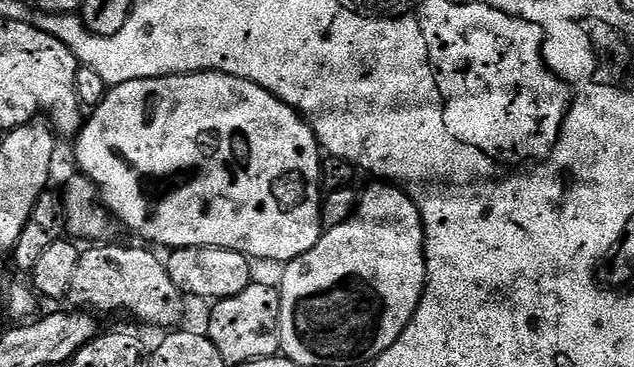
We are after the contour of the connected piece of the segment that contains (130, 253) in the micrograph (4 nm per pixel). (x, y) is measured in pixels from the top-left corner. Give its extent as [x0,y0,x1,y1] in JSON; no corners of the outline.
[68,242,184,330]

